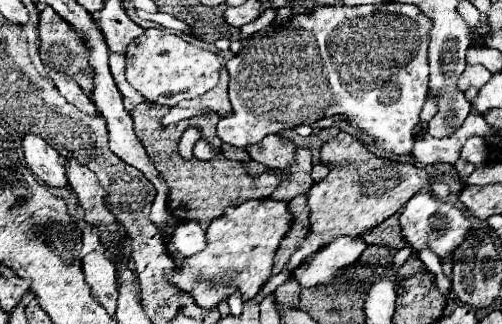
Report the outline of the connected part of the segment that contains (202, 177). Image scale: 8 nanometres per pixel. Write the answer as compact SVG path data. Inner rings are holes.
M140 103L130 113L134 119L134 131L136 131L138 139L142 141L148 157L154 161L154 167L162 173L164 181L170 187L168 211L182 223L196 221L196 223L200 223L202 229L206 229L218 215L222 215L222 211L226 211L226 207L234 207L234 205L250 201L250 199L270 197L270 193L276 189L276 185L282 179L278 175L278 171L276 171L276 175L262 173L260 177L250 177L242 169L240 161L226 159L222 155L222 151L218 155L214 155L214 159L208 159L208 161L200 161L194 157L190 161L182 159L178 153L178 141L186 127L198 127L202 133L202 139L206 139L208 143L214 143L214 147L218 147L218 149L222 147L222 141L216 137L216 123L220 117L212 109L206 109L204 115L184 119L176 125L162 125L162 117L168 113L168 107L162 107L162 105Z

